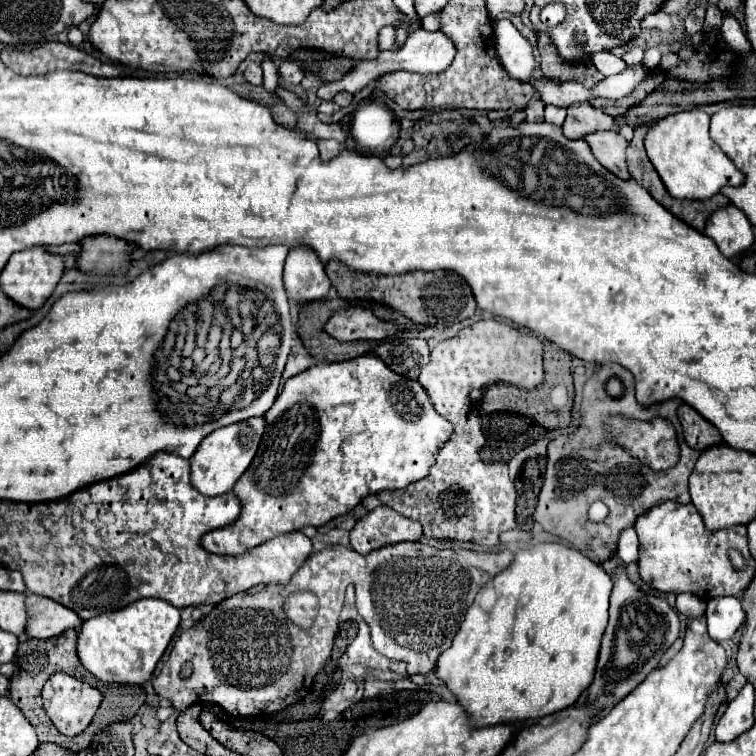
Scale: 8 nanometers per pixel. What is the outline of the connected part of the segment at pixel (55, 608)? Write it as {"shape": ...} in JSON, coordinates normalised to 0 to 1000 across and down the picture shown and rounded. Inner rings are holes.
{"shape":[[[34,786],[34,841],[48,847],[63,847],[93,831],[103,831],[108,820],[93,804],[50,786]]]}

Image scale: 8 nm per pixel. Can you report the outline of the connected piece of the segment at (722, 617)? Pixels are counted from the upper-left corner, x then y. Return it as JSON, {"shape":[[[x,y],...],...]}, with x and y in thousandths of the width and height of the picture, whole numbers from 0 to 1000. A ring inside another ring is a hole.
{"shape":[[[971,788],[944,791],[934,799],[934,820],[937,839],[944,849],[958,849],[971,841],[971,836],[981,828],[987,812],[981,810],[981,799]]]}

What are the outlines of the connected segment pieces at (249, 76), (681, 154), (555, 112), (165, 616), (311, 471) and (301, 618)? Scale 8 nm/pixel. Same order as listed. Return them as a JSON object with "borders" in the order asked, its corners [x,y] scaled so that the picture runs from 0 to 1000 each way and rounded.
{"borders":[[[[336,82],[328,85],[328,90],[323,93],[323,103],[336,114],[347,114],[347,90],[344,90],[344,85],[336,85]]],[[[907,146],[886,151],[876,159],[868,159],[852,183],[852,196],[862,212],[868,228],[873,230],[878,246],[892,262],[910,265],[934,265],[952,254],[955,246],[979,246],[984,241],[981,228],[971,222],[968,212],[952,201],[950,190],[937,177],[939,153],[926,146]]],[[[722,139],[720,146],[720,159],[725,163],[743,167],[749,156],[749,146],[730,139]]],[[[188,791],[172,802],[124,815],[103,839],[103,870],[108,881],[135,902],[190,905],[222,857],[238,823],[238,807],[209,791]]],[[[481,468],[468,476],[421,481],[384,503],[349,550],[352,569],[344,593],[310,643],[320,667],[312,690],[267,709],[265,722],[280,733],[320,733],[368,706],[402,696],[429,696],[439,685],[463,677],[479,659],[503,648],[537,646],[566,630],[579,595],[598,574],[598,561],[574,545],[563,519],[542,500],[521,495],[500,471]]],[[[389,783],[376,794],[376,807],[384,823],[397,831],[410,831],[421,810],[421,791],[413,783]]]]}

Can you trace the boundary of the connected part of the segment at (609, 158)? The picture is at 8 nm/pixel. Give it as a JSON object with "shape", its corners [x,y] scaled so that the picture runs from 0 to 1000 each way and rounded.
{"shape":[[[802,172],[802,175],[786,175],[786,177],[778,177],[772,183],[788,212],[802,220],[812,233],[823,235],[823,238],[833,238],[836,230],[831,228],[831,220],[828,220],[828,193],[831,188],[812,172]]]}

